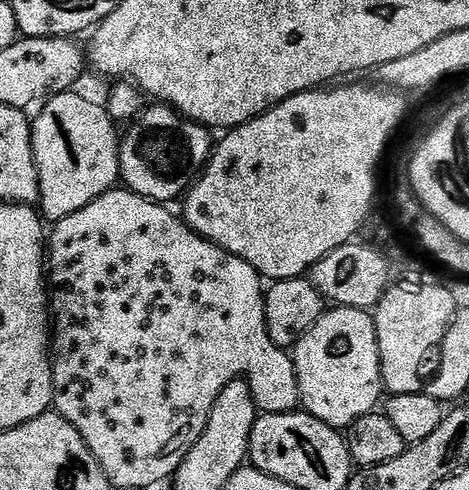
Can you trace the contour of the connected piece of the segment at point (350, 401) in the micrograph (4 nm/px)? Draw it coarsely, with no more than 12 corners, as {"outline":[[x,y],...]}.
{"outline":[[333,307],[294,346],[303,411],[347,430],[385,395],[376,322]]}

